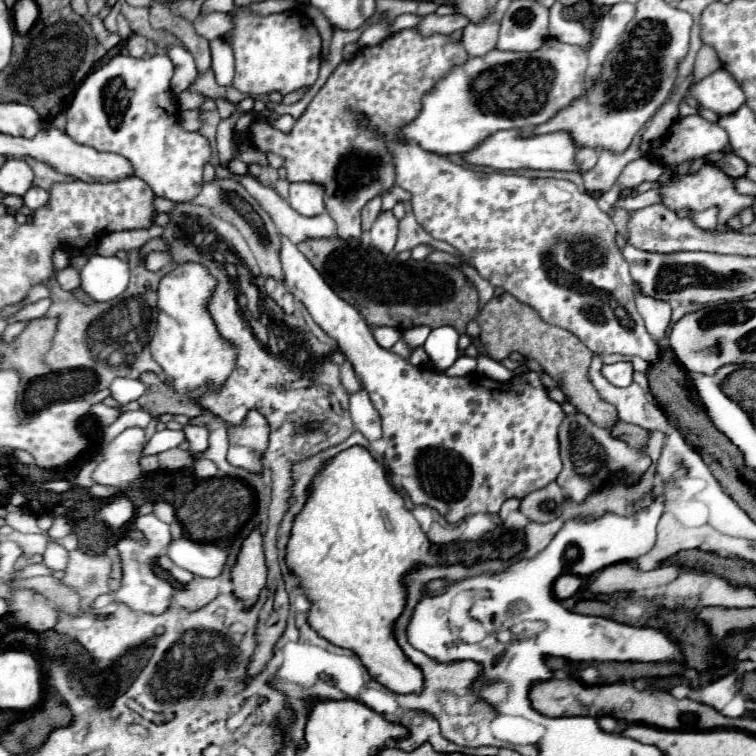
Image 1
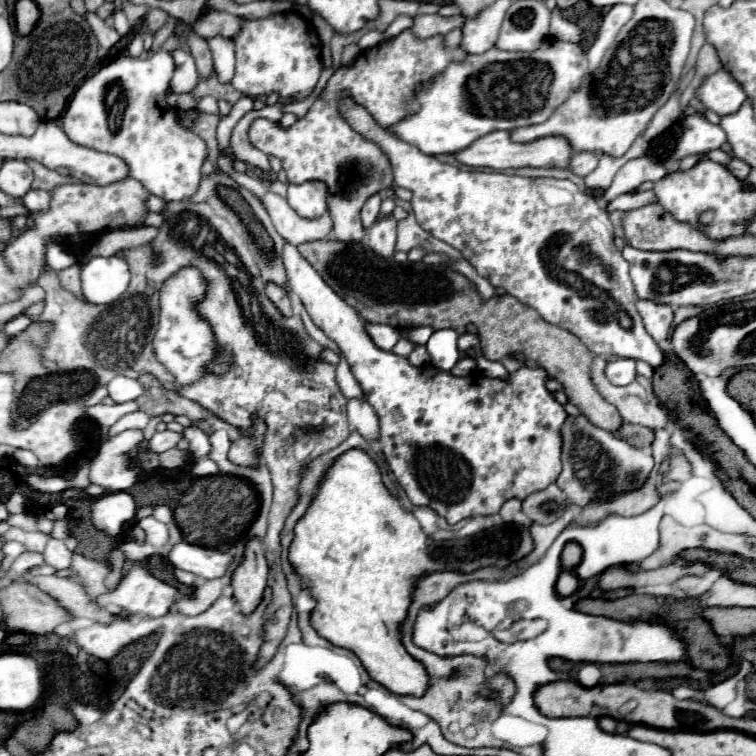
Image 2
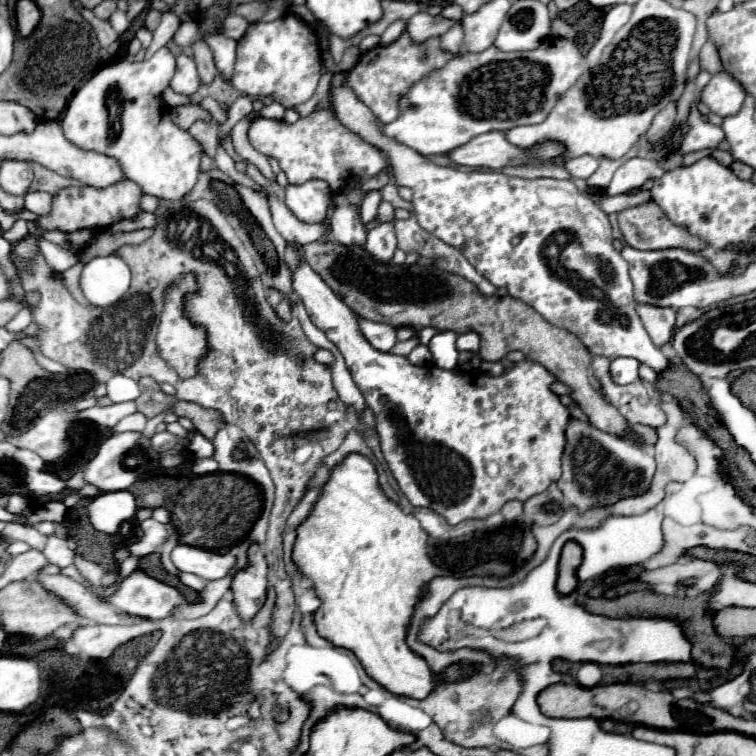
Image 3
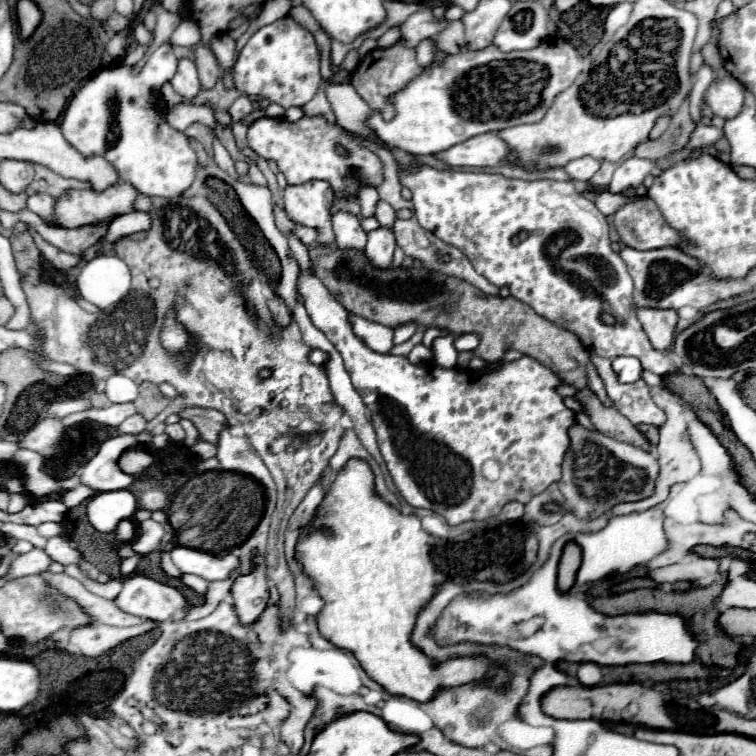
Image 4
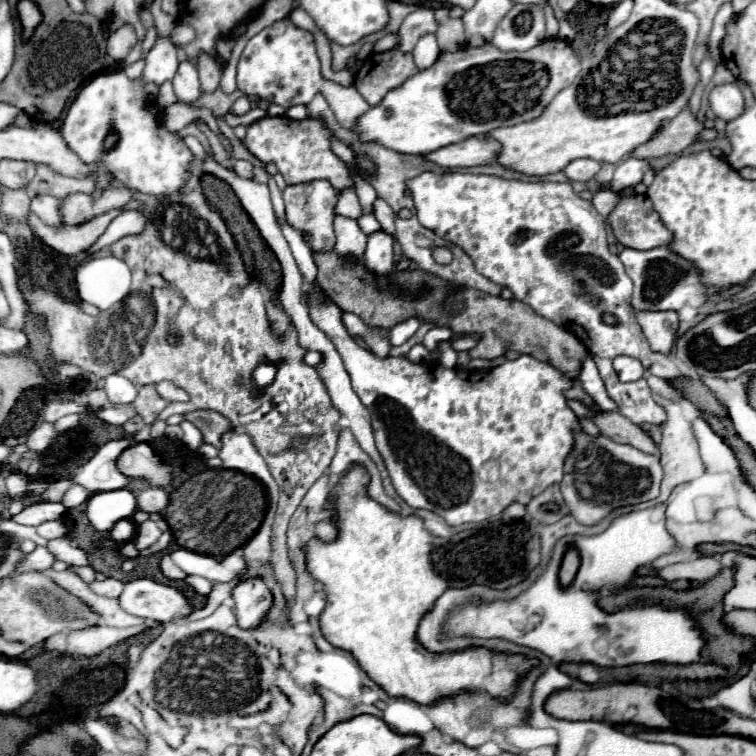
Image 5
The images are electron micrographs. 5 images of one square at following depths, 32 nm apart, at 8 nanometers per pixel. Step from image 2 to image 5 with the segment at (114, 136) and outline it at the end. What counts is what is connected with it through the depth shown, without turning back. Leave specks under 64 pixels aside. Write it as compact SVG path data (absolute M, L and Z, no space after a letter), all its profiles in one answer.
M158 36L146 56L142 76L128 79L123 68L116 72L104 72L90 80L74 98L60 128L64 142L78 154L84 164L102 164L122 184L154 194L170 196L178 192L188 178L188 164L192 152L182 144L180 136L168 132L160 118L149 112L149 98L143 91L145 83L164 84L178 72L180 60L170 36Z

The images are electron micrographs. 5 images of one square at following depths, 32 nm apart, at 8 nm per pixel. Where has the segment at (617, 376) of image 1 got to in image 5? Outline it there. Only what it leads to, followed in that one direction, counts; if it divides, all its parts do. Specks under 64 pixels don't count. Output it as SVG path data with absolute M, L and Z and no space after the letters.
M618 356L614 358L614 370L618 372L622 382L634 382L644 376L644 368L638 360L632 360L628 356Z

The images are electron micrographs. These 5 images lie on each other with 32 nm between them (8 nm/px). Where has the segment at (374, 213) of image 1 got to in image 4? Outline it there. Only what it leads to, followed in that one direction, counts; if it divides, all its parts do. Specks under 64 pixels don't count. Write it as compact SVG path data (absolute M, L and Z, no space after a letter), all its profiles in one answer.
M362 184L358 188L358 202L362 206L362 216L374 216L376 210L376 202L378 202L378 192L372 186Z

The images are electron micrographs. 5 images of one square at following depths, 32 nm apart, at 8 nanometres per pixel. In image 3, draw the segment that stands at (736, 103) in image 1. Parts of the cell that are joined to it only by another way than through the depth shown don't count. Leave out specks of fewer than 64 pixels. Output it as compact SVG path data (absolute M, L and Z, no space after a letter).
M728 72L714 74L710 84L702 90L702 102L722 118L736 116L742 108L744 96L744 88Z

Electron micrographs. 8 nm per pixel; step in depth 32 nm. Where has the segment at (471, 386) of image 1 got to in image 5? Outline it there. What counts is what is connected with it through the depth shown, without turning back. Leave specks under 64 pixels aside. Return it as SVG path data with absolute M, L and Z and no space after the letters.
M314 296L310 312L318 328L336 344L352 378L354 392L370 410L376 448L384 458L398 496L408 506L426 508L444 518L450 526L462 526L496 516L514 502L528 504L534 496L564 478L564 460L572 452L576 434L582 432L582 424L564 396L564 390L570 390L574 380L552 364L530 354L520 354L514 360L506 360L476 376L472 370L444 368L438 362L426 366L414 364L404 356L388 356L382 360L350 338L340 320L342 310L336 304L322 304Z

